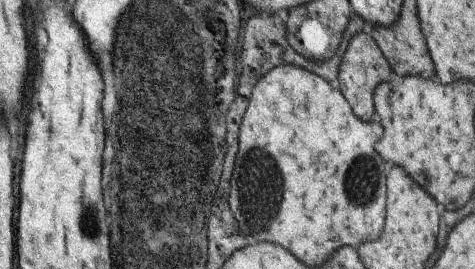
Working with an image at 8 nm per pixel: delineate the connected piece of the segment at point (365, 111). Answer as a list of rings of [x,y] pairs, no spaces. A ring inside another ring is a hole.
[[[363,32],[355,34],[348,43],[344,51],[339,73],[339,91],[345,97],[345,101],[349,103],[351,111],[355,117],[359,117],[361,121],[371,121],[373,117],[373,101],[374,89],[381,83],[387,83],[393,77],[388,61],[385,59],[382,51],[377,47],[375,40]]]

